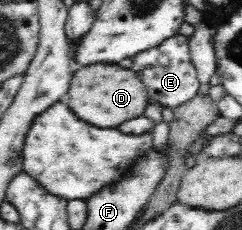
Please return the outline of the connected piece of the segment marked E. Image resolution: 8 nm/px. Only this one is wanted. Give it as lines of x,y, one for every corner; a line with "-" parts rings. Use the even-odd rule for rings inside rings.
172,35
170,38
166,38
160,46
139,52
136,56
133,56
132,60
131,68
138,73
142,82
144,82
150,101
158,102
172,110
196,96
199,78
195,64
191,59
189,37
186,35

